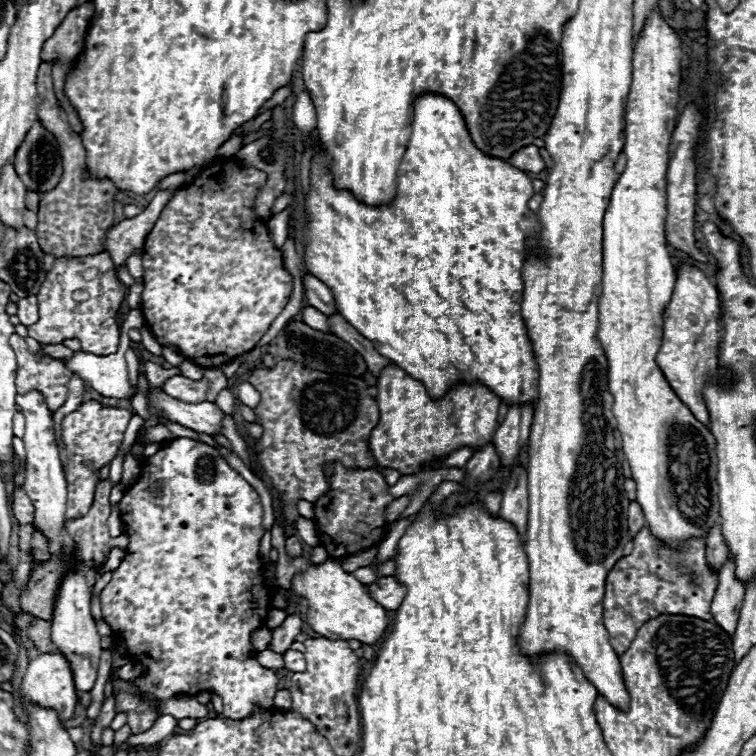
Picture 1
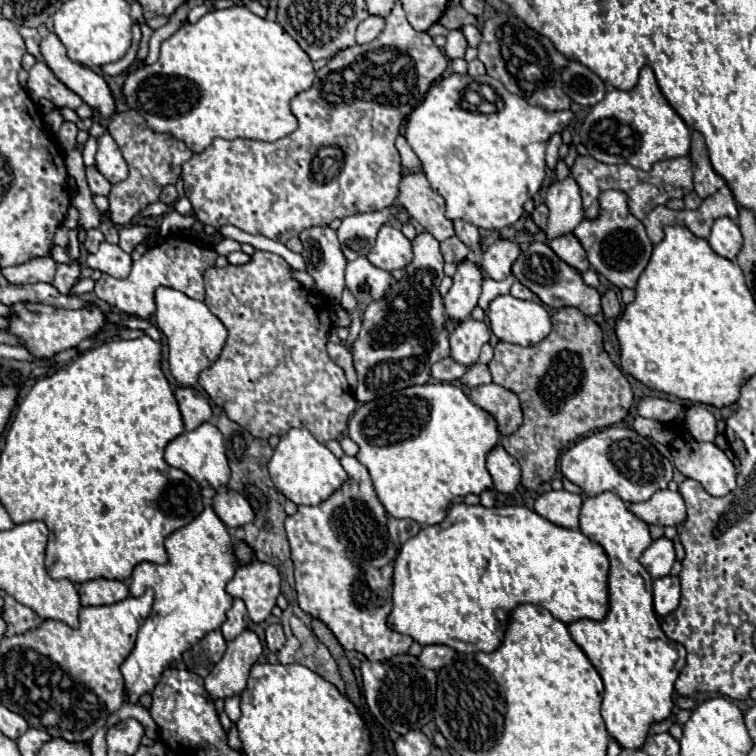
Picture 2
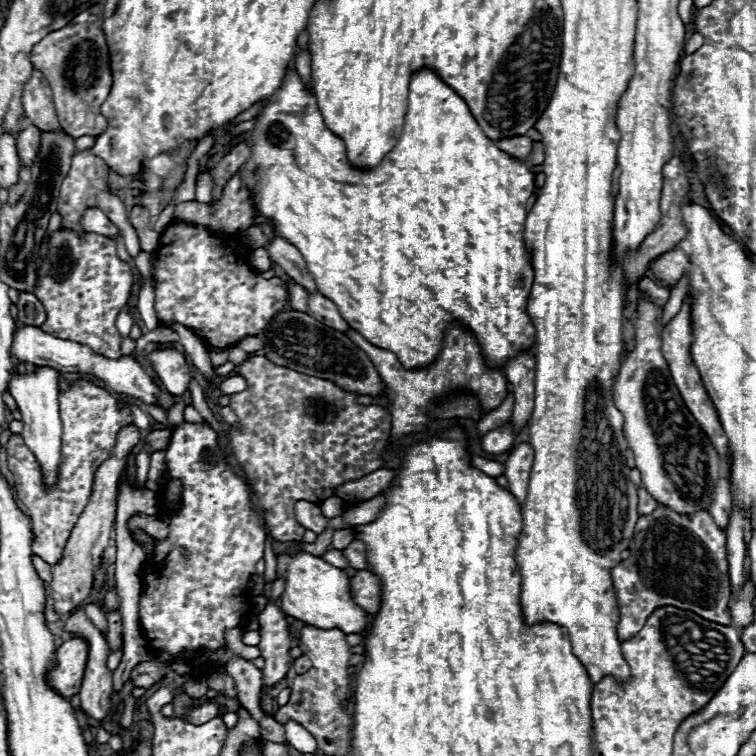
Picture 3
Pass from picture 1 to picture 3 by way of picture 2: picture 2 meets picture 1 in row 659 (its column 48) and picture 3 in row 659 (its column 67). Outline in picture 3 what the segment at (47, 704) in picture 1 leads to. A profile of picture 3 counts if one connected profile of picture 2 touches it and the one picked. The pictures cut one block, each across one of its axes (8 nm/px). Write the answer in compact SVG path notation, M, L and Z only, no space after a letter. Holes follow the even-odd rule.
M70 638L56 650L56 666L48 672L48 684L62 698L70 700L78 694L88 658L88 644L82 638Z

